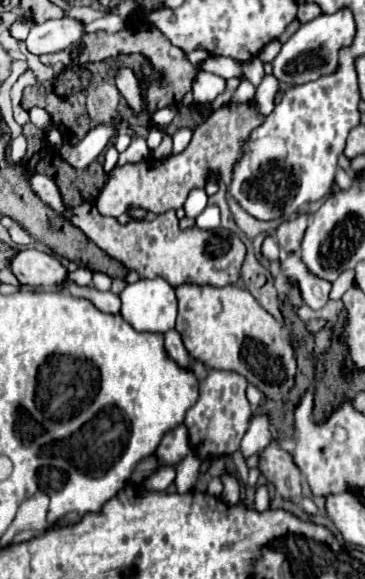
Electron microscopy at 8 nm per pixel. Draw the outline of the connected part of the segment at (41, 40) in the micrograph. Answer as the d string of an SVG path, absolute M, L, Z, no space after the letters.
M64 16L58 20L46 20L44 24L32 24L30 34L26 38L28 50L34 54L60 52L70 44L78 42L84 36L84 22L72 16Z

